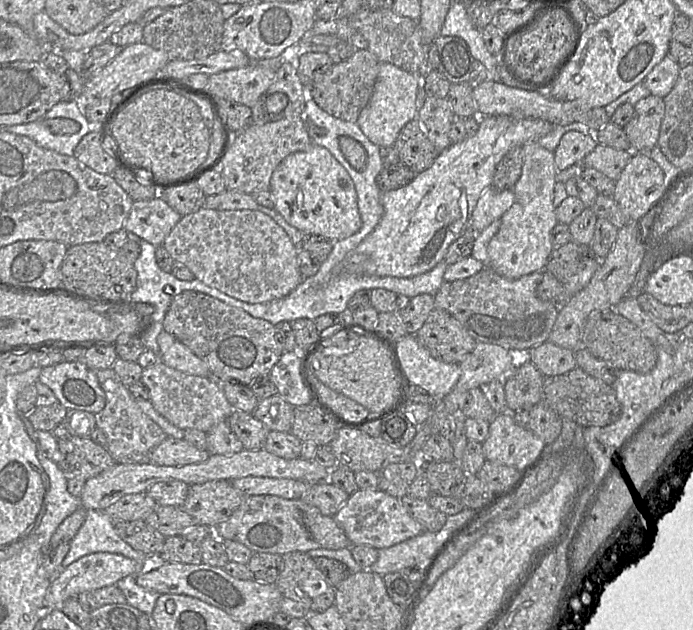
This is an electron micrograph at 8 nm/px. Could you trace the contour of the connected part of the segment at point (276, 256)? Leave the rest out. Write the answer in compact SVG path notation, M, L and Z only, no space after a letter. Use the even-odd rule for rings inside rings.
M201 207L182 216L162 246L205 285L251 304L284 298L303 279L297 248L289 236L271 217L256 210Z

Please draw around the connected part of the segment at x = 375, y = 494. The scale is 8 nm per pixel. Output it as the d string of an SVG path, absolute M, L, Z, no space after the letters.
M359 488L349 496L333 517L344 530L352 546L387 548L424 532L422 525L409 514L401 499L380 489Z

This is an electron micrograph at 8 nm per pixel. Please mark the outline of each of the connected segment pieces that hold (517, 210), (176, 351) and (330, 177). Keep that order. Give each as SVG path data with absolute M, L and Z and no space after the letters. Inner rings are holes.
M537 141L523 146L521 175L513 187L514 203L501 216L498 232L488 247L489 266L506 279L518 279L536 271L544 271L554 249L551 231L558 223L553 205L557 168L554 152L542 147Z
M164 329L159 333L157 342L160 348L160 361L168 367L190 375L210 377L208 365Z
M312 144L306 150L292 153L284 158L272 174L269 191L274 199L274 209L288 224L302 233L311 233L329 241L336 241L355 234L362 226L353 180L334 156L319 145Z

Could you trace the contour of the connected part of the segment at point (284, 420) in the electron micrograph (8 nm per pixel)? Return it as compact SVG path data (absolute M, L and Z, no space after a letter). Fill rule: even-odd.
M277 393L268 398L260 399L253 415L271 431L291 432L294 407Z

